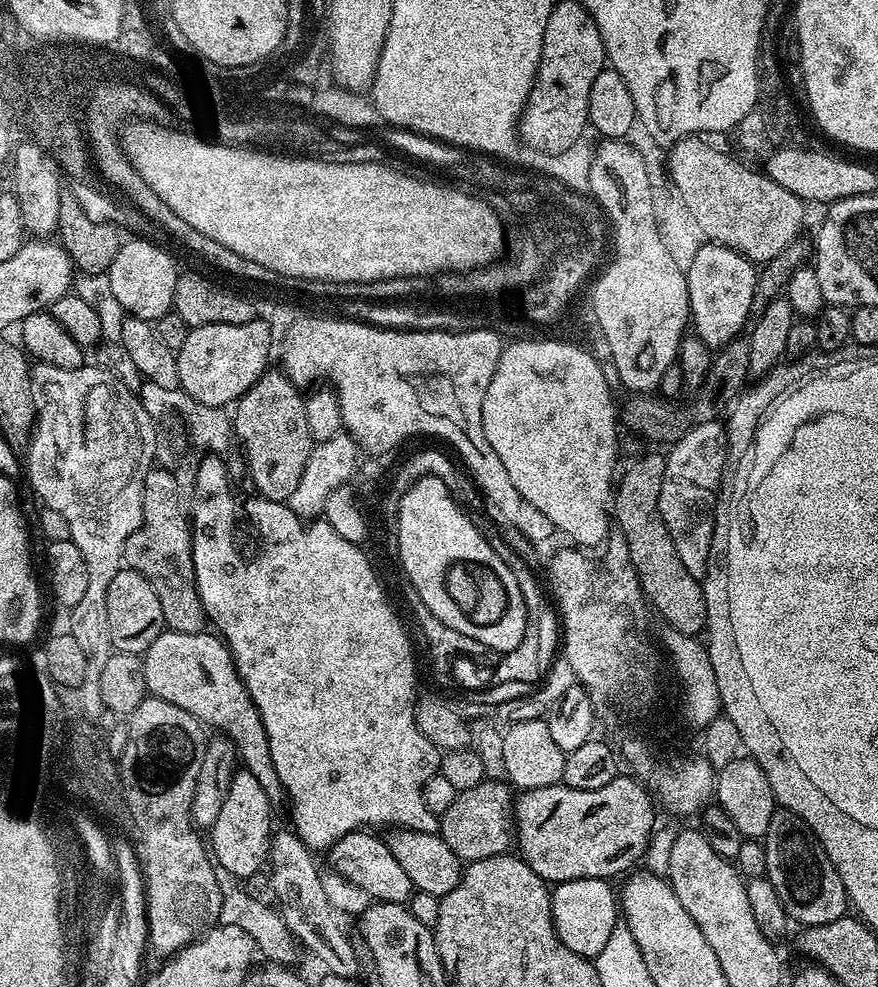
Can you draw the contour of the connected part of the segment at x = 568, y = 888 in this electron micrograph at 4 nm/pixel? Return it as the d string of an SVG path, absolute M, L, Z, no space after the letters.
M578 878L557 883L551 889L552 921L566 950L574 950L574 954L589 958L602 954L618 923L618 896L615 891L612 893L610 885L608 880Z

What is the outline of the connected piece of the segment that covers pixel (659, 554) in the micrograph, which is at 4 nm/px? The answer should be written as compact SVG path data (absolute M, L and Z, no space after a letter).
M648 452L638 457L621 476L619 473L614 488L614 524L628 543L629 556L647 603L655 613L657 610L667 627L699 637L708 626L704 590L701 581L682 566L682 558L678 558L678 550L674 550L674 542L658 510L665 463L661 453L659 456L656 452Z

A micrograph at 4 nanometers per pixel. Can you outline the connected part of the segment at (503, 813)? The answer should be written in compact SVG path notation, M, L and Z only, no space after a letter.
M485 778L478 786L456 793L454 806L439 813L438 834L462 862L505 855L514 844L514 792L503 779Z

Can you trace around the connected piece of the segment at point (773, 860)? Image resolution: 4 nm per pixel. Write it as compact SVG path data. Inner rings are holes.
M787 810L776 811L770 818L770 826L766 826L762 843L766 850L766 878L774 886L774 890L778 890L778 898L782 898L782 906L795 923L797 920L800 926L825 924L842 918L849 911L848 895L842 886L842 878L838 878L838 870L834 870L820 841L808 829L808 824L802 822L802 818Z

